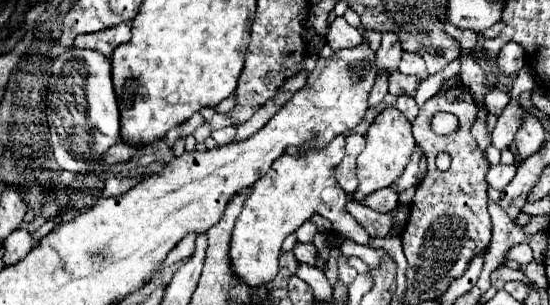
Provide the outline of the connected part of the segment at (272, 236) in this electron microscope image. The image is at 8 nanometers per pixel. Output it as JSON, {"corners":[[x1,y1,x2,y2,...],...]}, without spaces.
{"corners":[[344,135,334,137,326,149,310,149,310,145,304,145,300,151,300,155,282,155,274,161,270,171,252,185,252,191,236,221,230,241,230,259,236,275,250,287,258,287,276,277,282,241,314,213,326,217,334,225,334,231,342,237,348,237,360,245,368,245,372,239,356,223,356,219,348,215,348,197,332,173,344,157]]}

